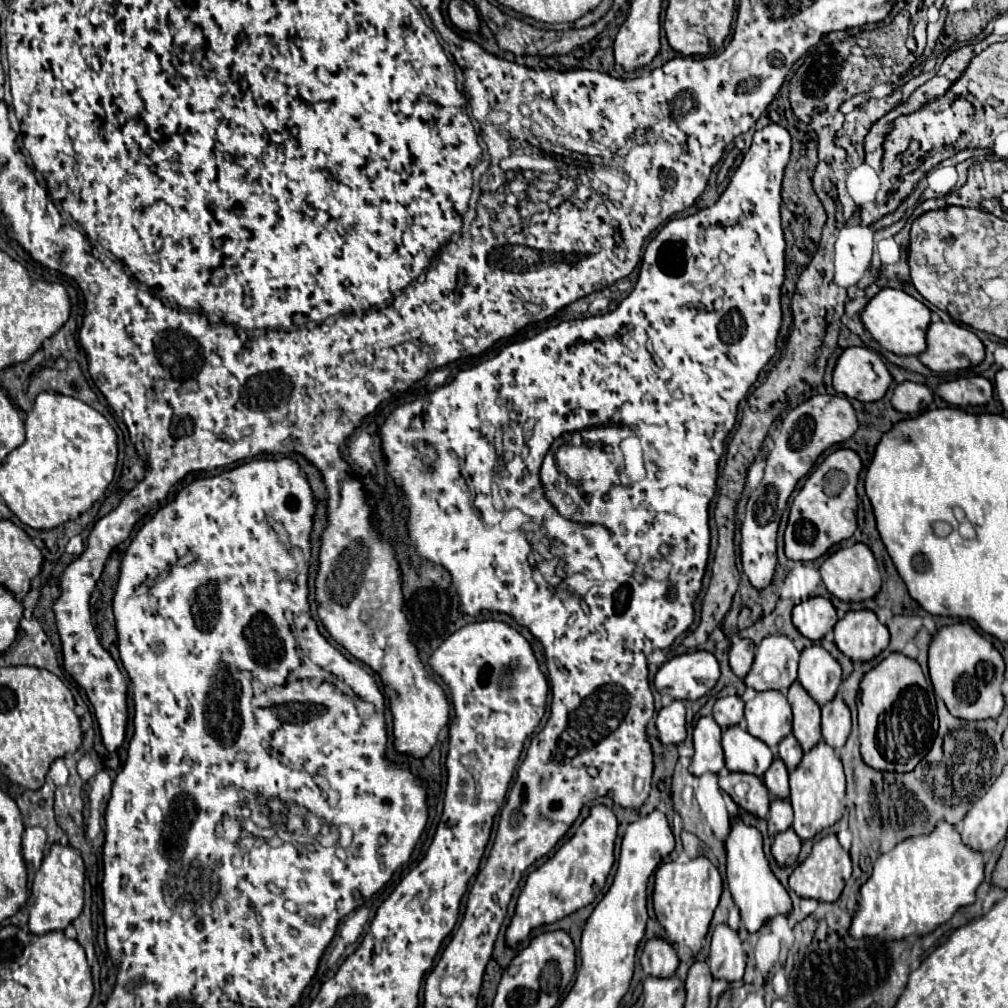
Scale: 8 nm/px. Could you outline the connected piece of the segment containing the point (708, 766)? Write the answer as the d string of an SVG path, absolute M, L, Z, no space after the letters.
M713 717L699 719L693 731L695 755L689 765L689 773L699 777L703 773L719 773L725 767L721 749L721 727Z

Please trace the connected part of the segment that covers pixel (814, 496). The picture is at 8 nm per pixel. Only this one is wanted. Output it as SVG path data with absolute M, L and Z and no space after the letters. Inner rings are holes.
M837 449L809 475L803 489L795 495L789 523L785 529L785 555L793 561L813 561L825 555L833 545L849 539L857 529L857 479L861 459L851 449Z

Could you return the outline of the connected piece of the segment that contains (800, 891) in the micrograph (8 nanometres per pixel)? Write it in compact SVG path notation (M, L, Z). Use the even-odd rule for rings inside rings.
M827 835L821 841L817 841L813 845L811 855L793 871L793 875L789 877L789 887L799 895L799 897L807 897L807 899L817 899L817 901L825 901L825 903L833 903L839 899L845 881L851 877L851 859L849 853L839 845L835 835Z

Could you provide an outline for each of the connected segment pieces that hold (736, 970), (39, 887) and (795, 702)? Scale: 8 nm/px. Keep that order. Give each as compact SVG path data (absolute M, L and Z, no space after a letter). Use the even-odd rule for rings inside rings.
M719 925L713 933L709 967L713 979L725 979L729 983L741 981L745 971L745 951L739 933L727 925Z
M55 843L49 855L43 859L39 871L35 873L31 895L27 904L29 909L29 930L35 935L49 933L49 931L63 931L67 925L73 923L81 915L84 906L85 865L81 853L73 849L73 863L63 865L61 853L65 851L63 845Z
M797 681L789 687L787 699L793 709L793 735L807 753L821 741L821 707Z

